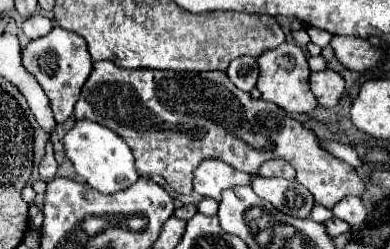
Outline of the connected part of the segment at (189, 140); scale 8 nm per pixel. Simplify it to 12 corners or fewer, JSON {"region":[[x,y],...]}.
{"region":[[93,62],[75,118],[193,192],[207,158],[289,162],[315,202],[365,180],[225,72]]}

